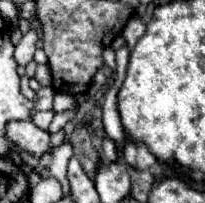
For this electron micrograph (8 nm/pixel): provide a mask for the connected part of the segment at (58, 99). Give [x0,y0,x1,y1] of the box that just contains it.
[53,92,79,112]

